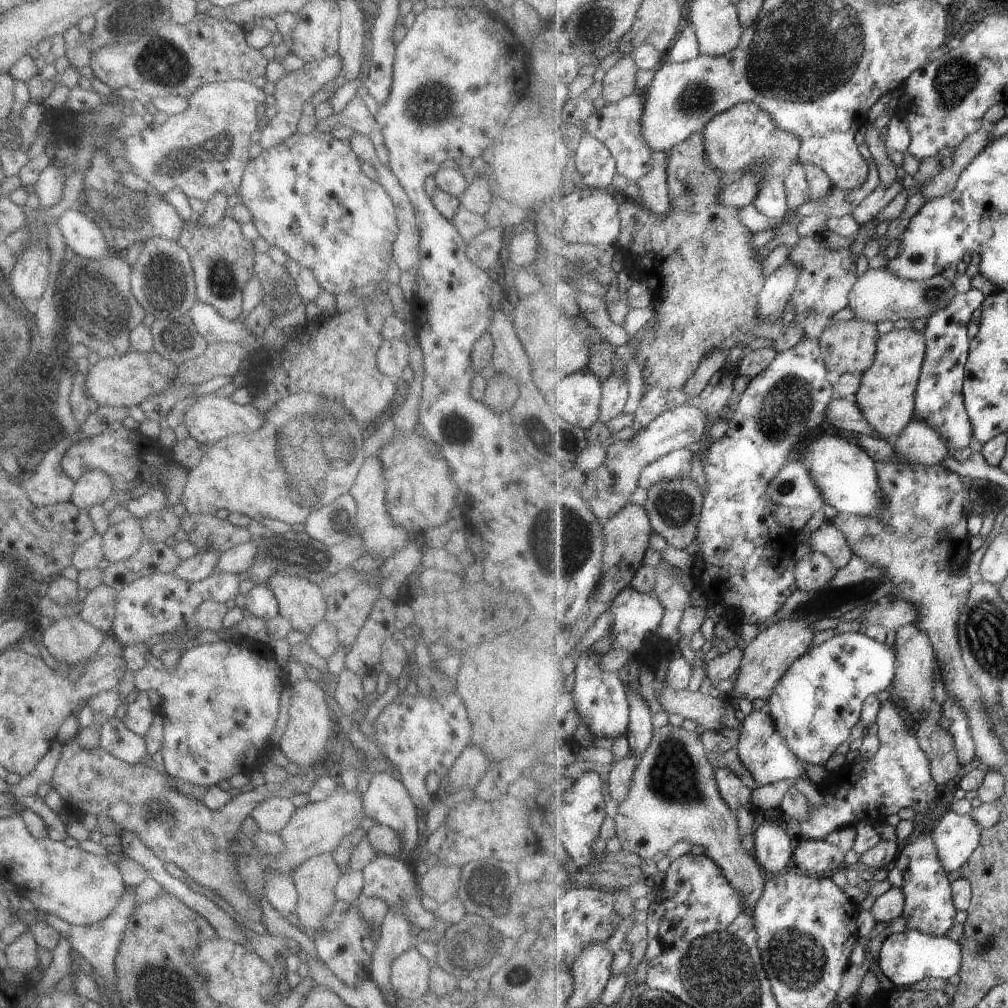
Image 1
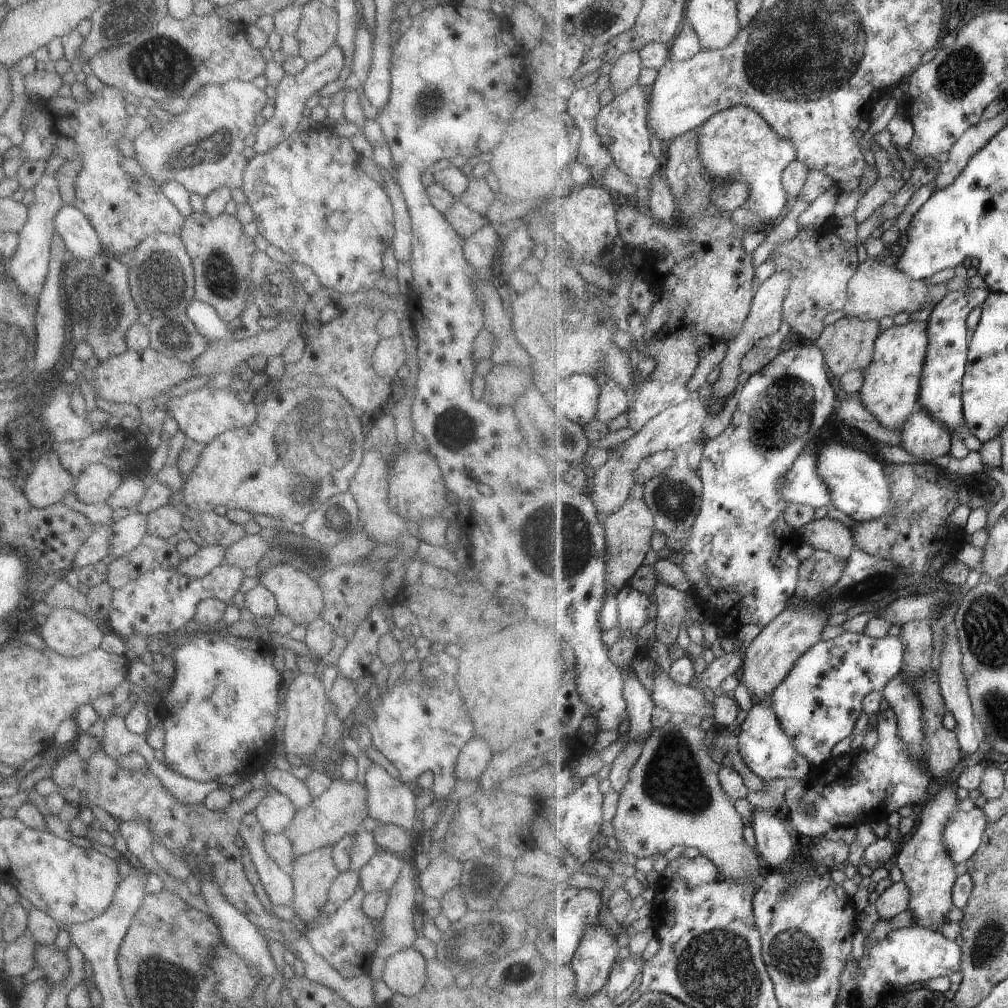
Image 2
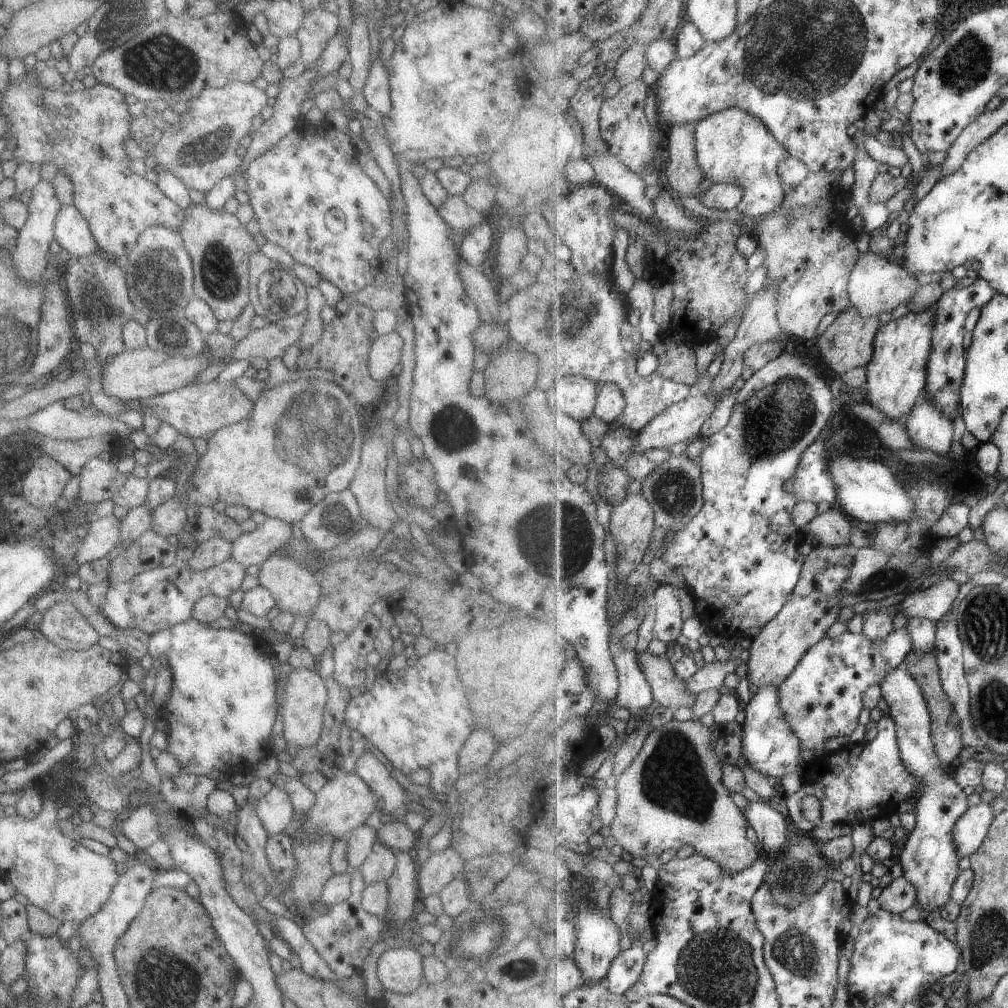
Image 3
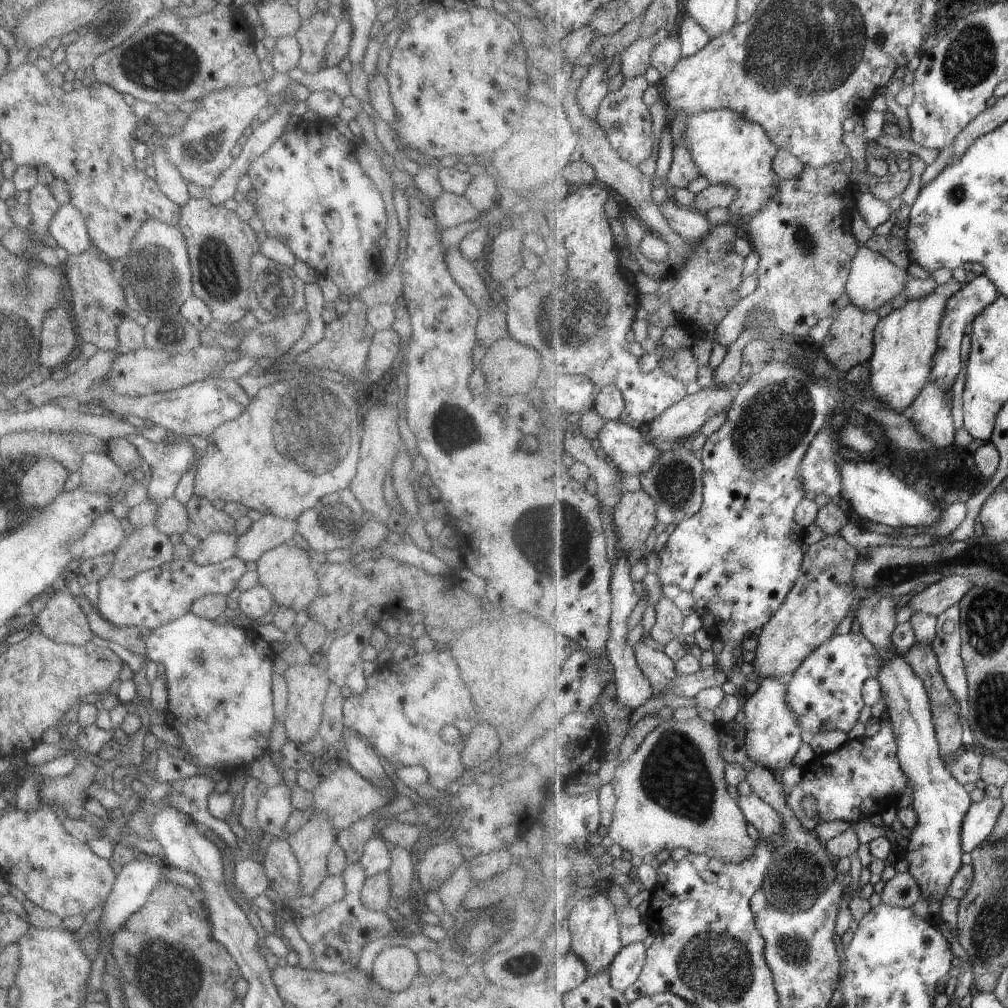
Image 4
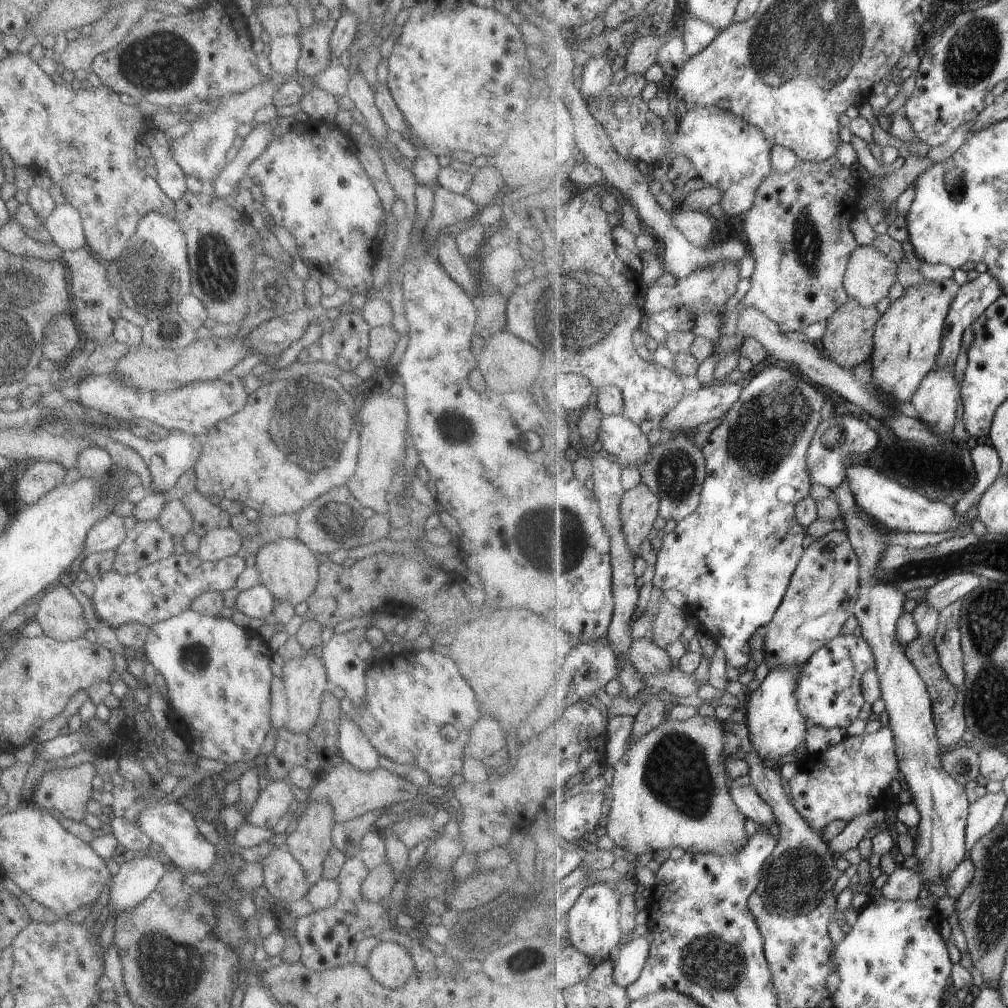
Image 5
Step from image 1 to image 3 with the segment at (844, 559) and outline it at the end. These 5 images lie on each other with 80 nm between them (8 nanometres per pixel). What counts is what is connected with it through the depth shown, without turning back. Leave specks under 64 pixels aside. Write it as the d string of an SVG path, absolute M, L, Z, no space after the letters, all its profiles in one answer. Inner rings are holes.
M835 505L827 512L817 515L802 531L809 536L813 545L852 549L853 529L849 516Z

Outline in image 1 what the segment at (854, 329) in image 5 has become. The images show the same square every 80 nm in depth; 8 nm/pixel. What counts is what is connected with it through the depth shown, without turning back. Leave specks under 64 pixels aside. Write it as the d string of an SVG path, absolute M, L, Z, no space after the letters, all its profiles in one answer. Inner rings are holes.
M853 318L848 321L836 321L820 336L822 352L828 370L839 375L855 373L862 375L873 366L878 349L877 325L871 321Z

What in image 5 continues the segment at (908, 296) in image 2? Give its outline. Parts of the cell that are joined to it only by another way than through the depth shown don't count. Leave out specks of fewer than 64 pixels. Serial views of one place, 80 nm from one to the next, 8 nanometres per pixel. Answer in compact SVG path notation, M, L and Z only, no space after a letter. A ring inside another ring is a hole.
M857 247L853 251L848 264L847 278L844 287L851 299L859 301L865 307L872 307L889 296L889 290L898 282L898 264L891 260L884 252L875 247Z

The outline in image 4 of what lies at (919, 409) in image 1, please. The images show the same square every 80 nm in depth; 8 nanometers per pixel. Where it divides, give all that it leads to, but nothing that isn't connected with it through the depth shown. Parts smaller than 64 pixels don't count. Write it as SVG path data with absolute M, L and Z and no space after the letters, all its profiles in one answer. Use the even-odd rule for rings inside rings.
M985 274L975 277L972 281L956 292L948 300L945 316L941 320L940 333L938 338L939 350L933 359L930 382L937 383L941 388L951 391L951 394L958 393L958 387L961 381L961 370L965 368L963 364L963 352L961 344L965 338L965 330L969 322L977 318L990 304L993 304L999 298L1000 292L997 285ZM974 316L974 318L973 318Z

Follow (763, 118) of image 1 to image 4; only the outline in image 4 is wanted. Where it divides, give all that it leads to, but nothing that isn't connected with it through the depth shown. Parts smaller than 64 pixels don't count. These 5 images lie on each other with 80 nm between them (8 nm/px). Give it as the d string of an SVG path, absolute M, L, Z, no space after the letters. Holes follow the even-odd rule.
M719 109L689 116L688 147L709 184L737 188L737 200L728 208L735 221L743 216L757 216L774 196L776 185L780 184L774 160L781 149L761 124L736 110Z

